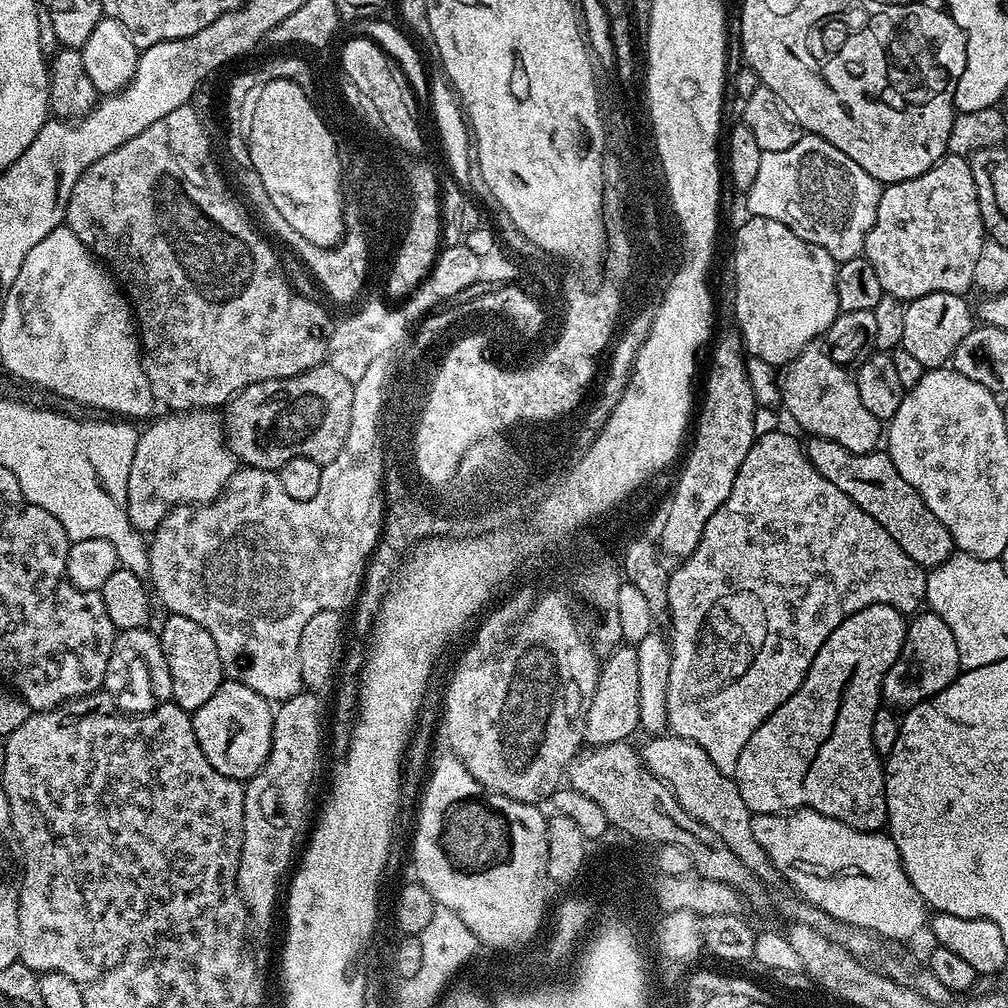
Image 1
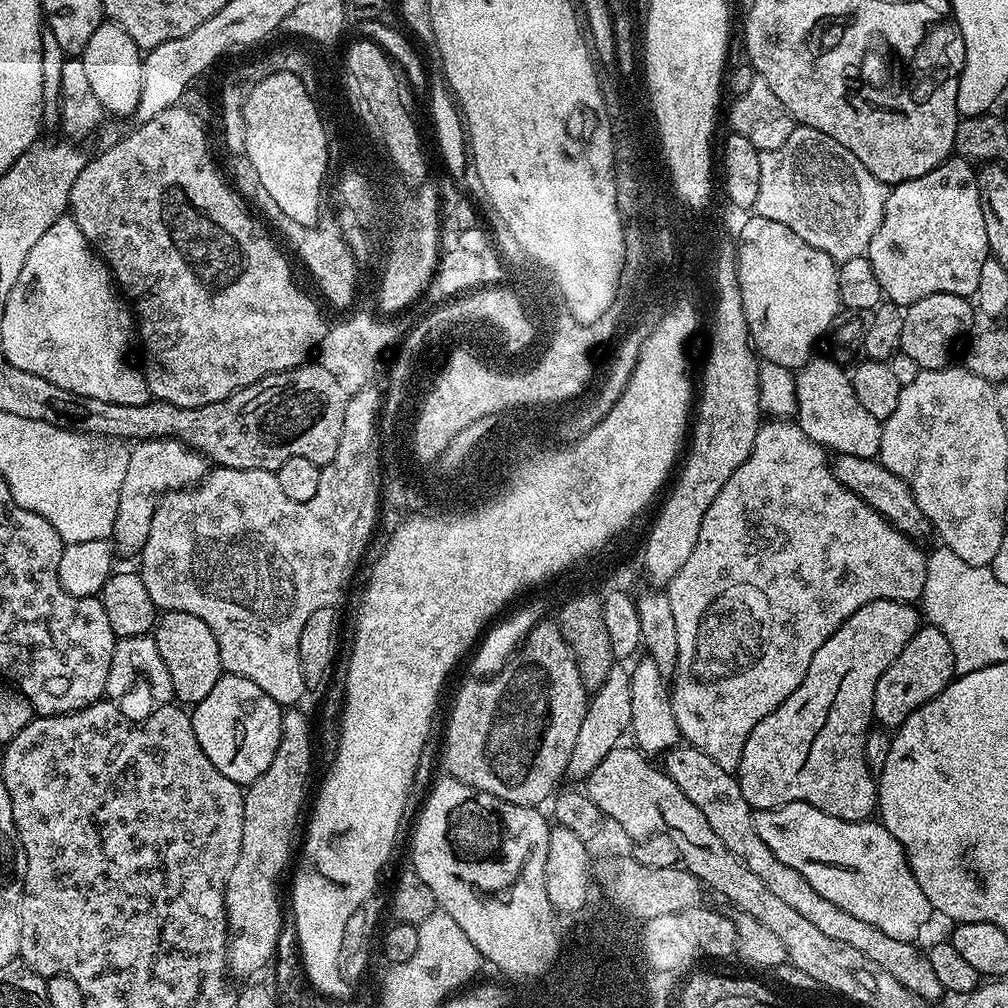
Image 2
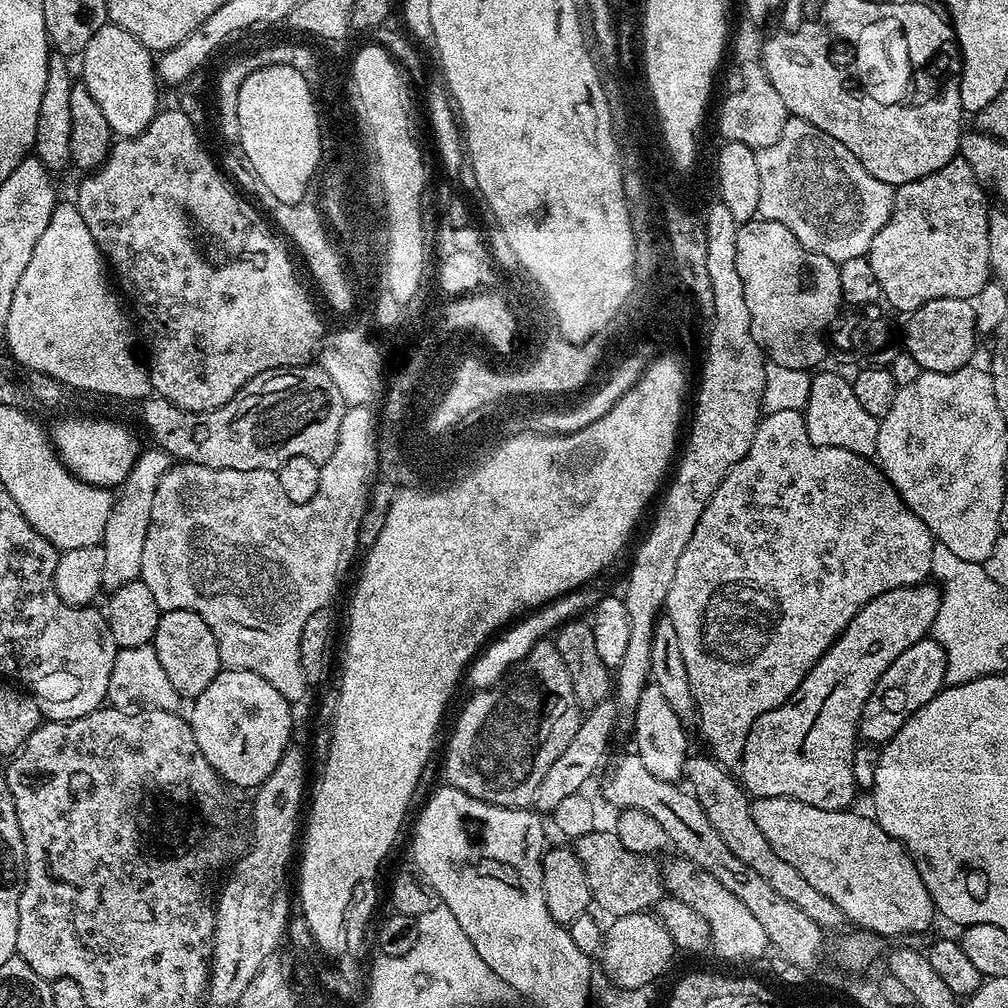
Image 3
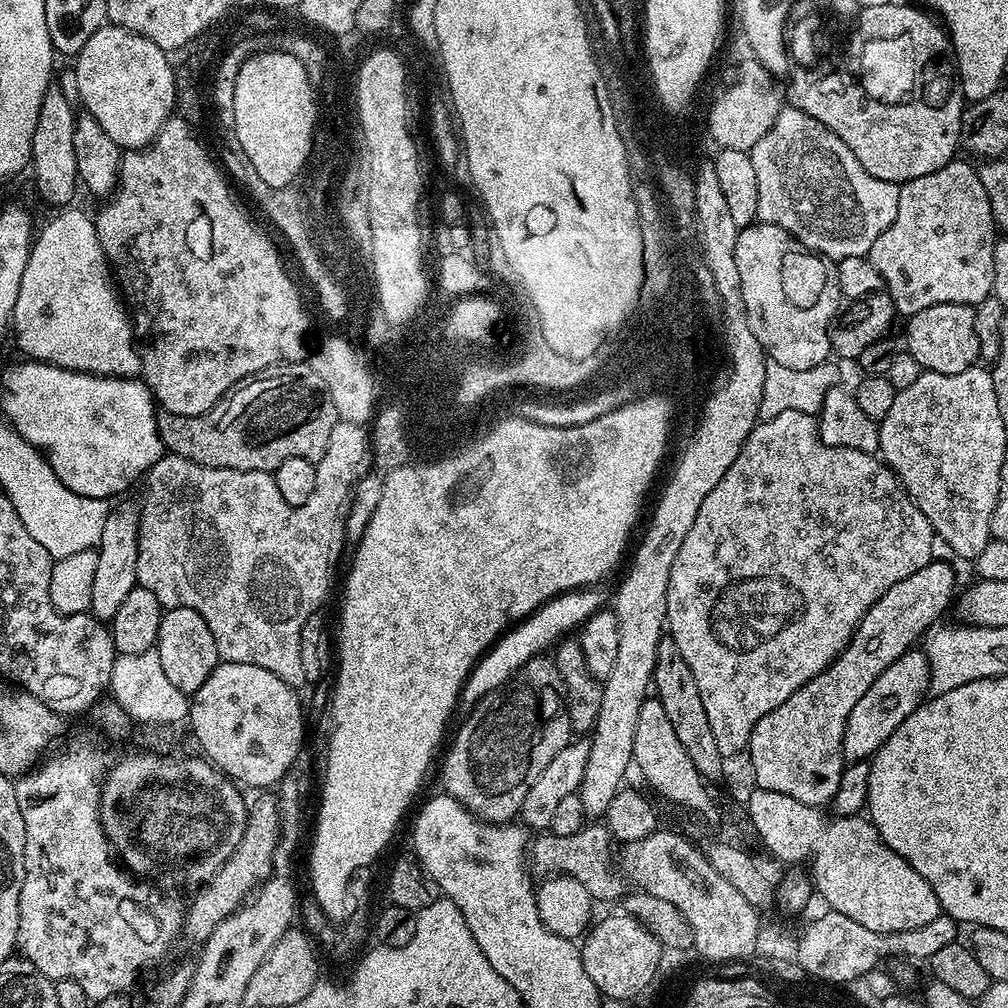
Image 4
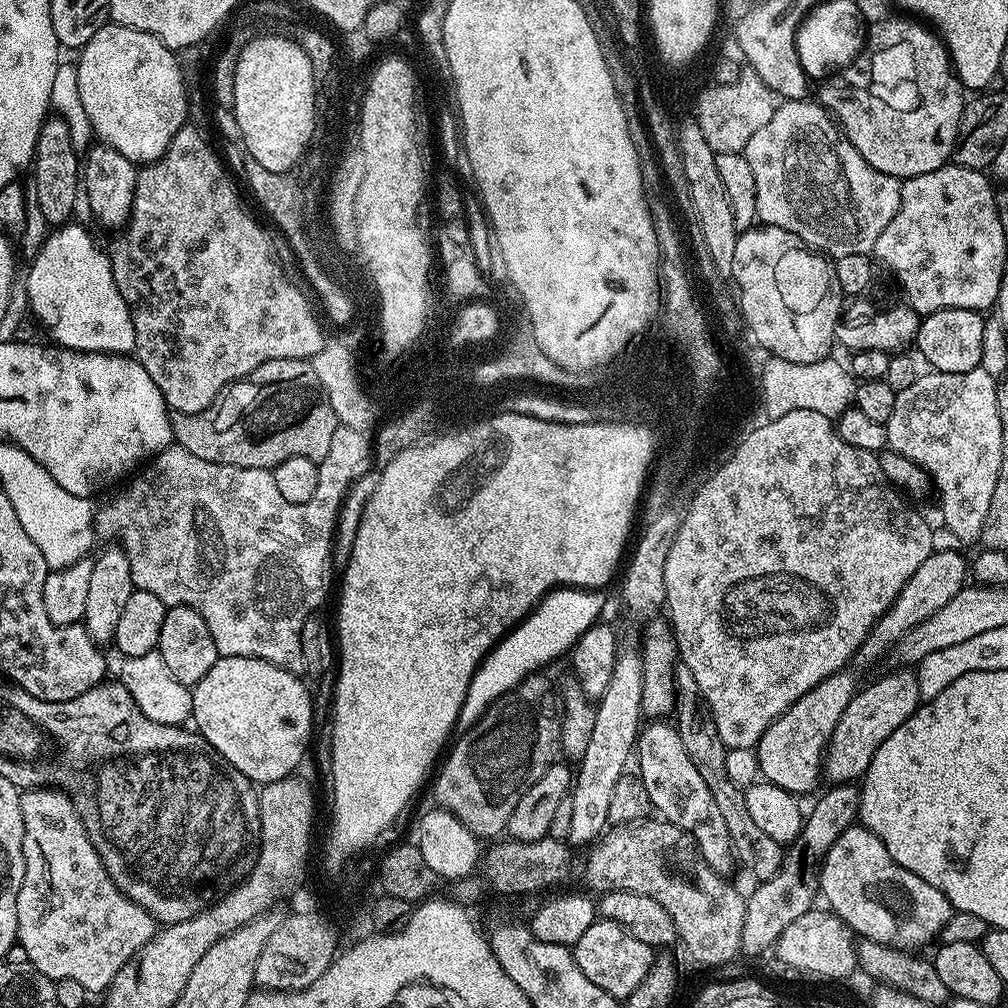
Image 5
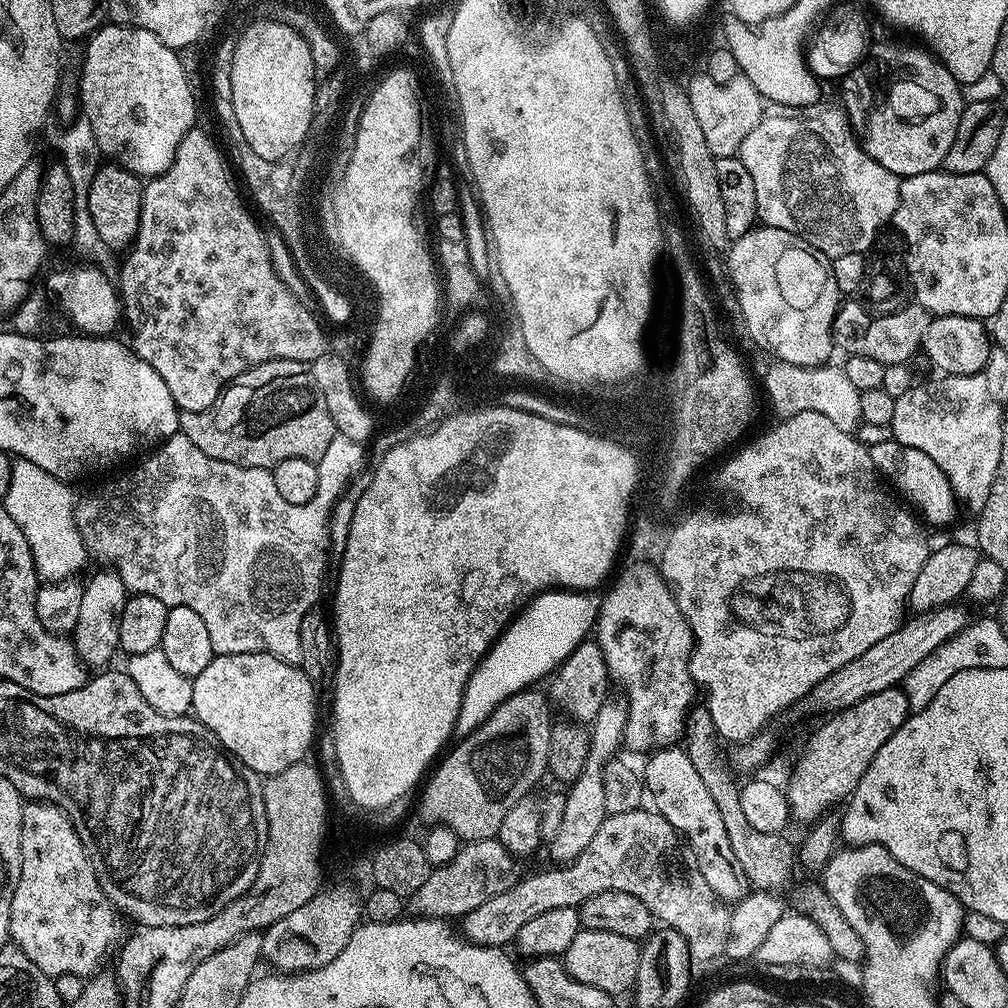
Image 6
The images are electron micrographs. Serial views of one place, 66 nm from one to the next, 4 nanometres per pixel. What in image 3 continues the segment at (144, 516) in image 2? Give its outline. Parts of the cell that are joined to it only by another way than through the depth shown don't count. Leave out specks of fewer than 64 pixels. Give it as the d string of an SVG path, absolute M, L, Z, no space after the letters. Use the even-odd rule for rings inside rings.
M155 446L149 448L149 452L148 449L141 451L130 474L124 479L124 483L119 485L110 510L110 518L106 518L106 530L102 541L106 556L106 562L102 565L102 589L104 590L126 586L126 582L140 578L142 545L146 542L146 530L150 526L150 506L154 502L154 490L162 474L166 474L170 466L167 452L161 452Z

